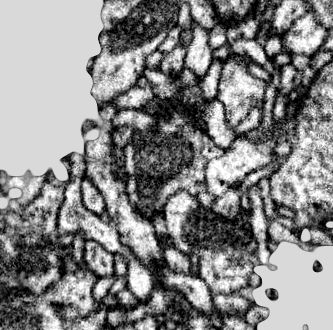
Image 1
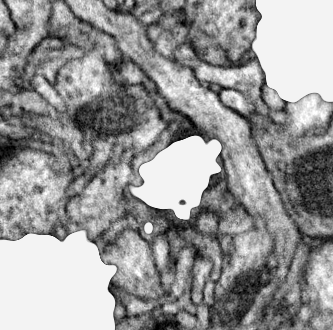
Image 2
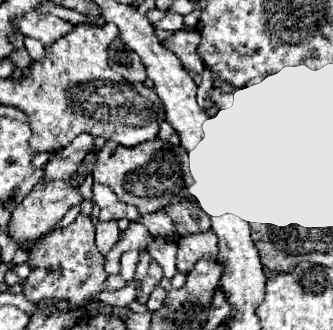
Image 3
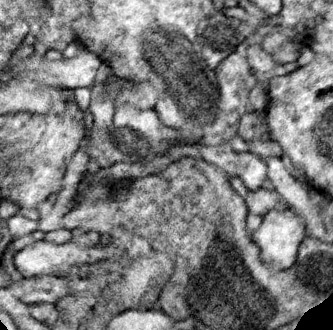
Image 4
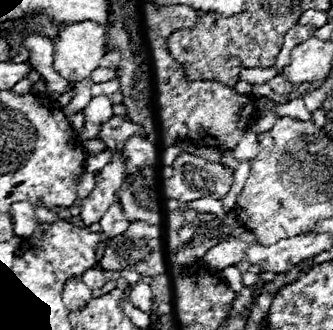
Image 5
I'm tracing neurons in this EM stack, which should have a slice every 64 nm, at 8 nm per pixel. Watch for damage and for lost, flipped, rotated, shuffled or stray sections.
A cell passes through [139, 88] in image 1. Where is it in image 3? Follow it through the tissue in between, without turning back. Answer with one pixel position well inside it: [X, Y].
[191, 248]

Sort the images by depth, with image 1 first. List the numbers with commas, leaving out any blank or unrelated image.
1, 2, 3, 4, 5

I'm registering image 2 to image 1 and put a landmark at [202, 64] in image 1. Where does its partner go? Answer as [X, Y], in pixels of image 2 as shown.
[175, 275]

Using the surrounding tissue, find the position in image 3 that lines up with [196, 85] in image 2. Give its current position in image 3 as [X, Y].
[193, 102]

